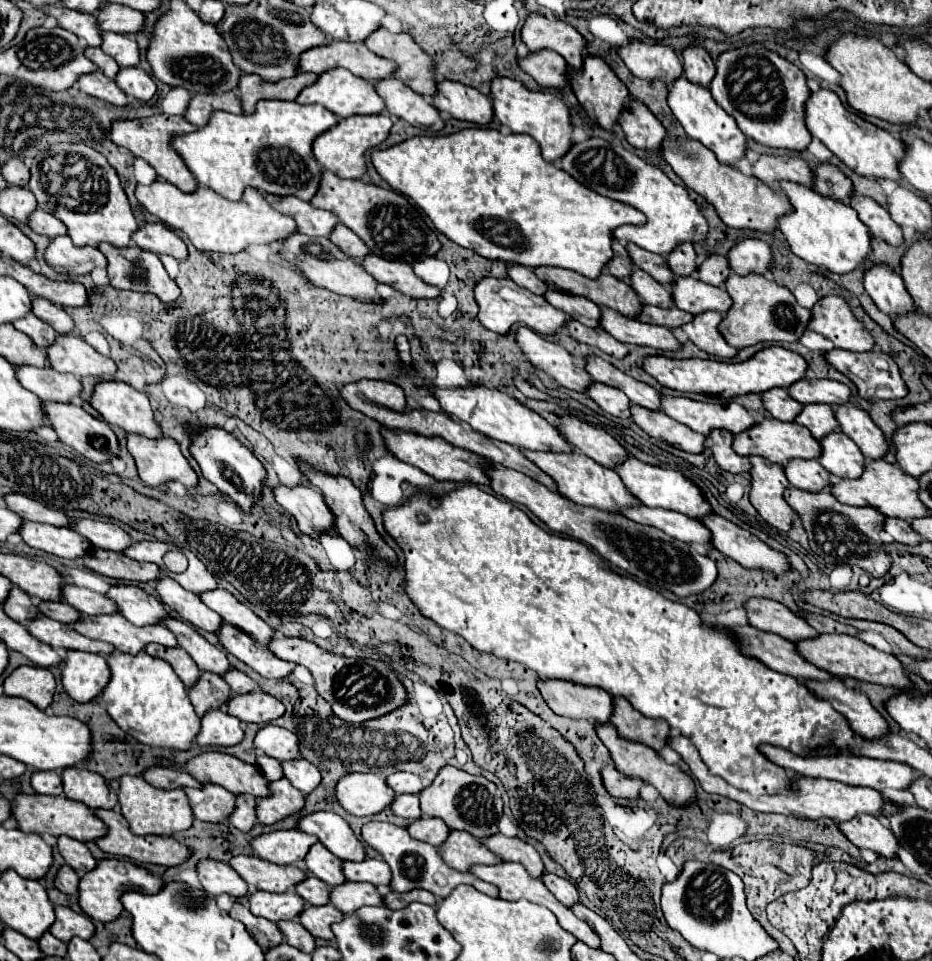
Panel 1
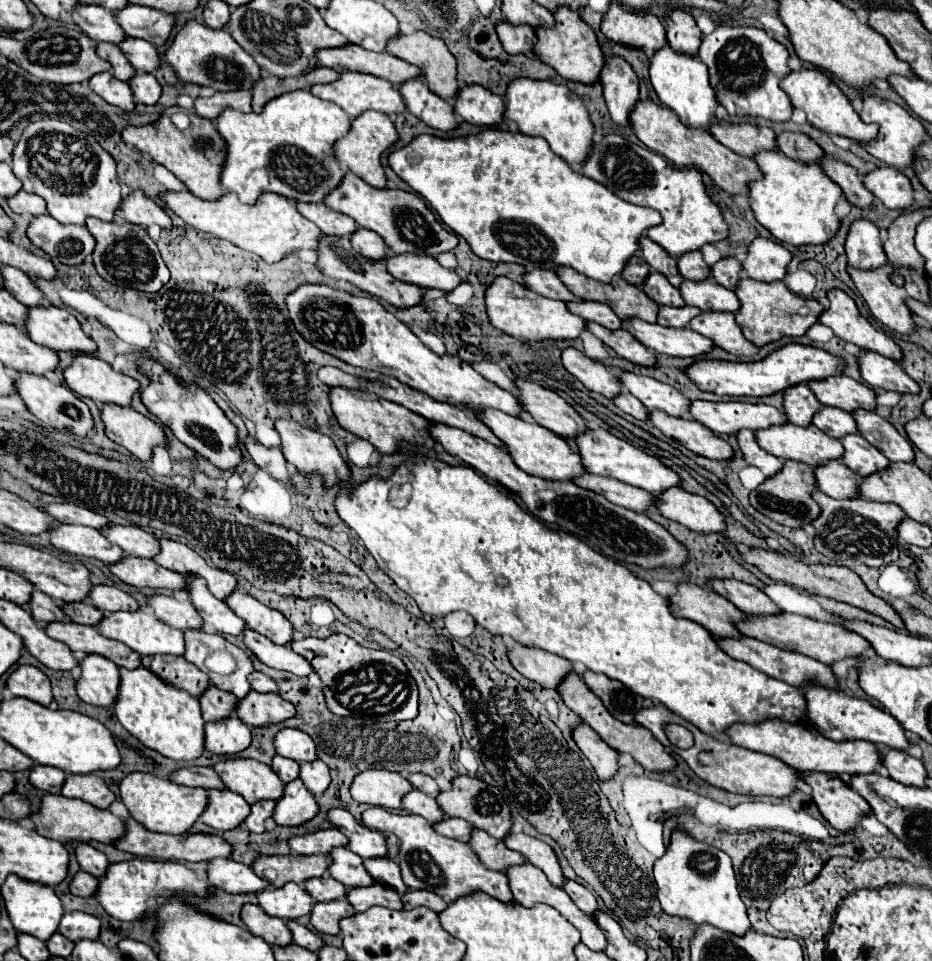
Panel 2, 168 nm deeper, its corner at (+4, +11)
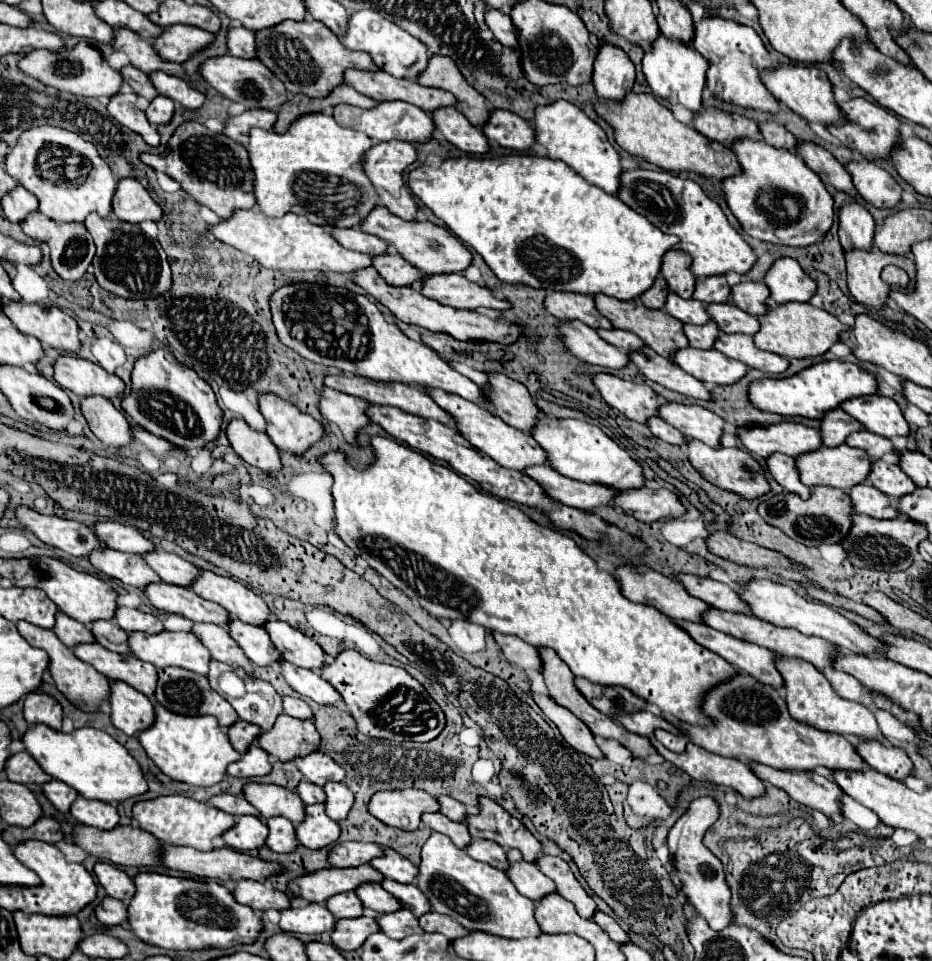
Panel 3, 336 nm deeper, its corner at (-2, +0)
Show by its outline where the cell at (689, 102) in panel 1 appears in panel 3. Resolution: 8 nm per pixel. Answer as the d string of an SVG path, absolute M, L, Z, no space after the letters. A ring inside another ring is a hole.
M659 35L655 43L651 43L645 49L645 55L641 59L641 71L653 89L655 95L661 99L669 99L671 93L677 93L679 103L687 107L691 113L701 109L701 93L705 87L705 73L707 73L707 61L701 53L697 53L693 47L687 47L687 43L671 41Z

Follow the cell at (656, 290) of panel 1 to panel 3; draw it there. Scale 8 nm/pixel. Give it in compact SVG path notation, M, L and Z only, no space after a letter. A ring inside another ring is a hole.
M669 293L667 303L665 303L665 311L669 315L673 315L675 319L679 319L681 323L691 323L691 325L703 325L709 323L711 317L707 313L707 305L697 301L697 299L681 299L675 293Z

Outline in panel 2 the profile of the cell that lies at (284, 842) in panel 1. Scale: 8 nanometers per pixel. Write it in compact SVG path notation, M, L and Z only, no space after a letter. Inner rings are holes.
M337 828L329 830L317 830L303 836L291 836L287 840L291 852L295 854L327 854L329 848L345 846L345 836L337 832Z

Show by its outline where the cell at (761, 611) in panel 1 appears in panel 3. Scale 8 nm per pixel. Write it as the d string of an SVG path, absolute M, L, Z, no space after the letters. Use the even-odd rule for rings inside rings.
M677 573L675 577L681 581L681 585L685 587L685 591L689 595L705 601L707 605L711 605L715 609L725 609L725 611L733 611L733 613L749 613L749 607L725 583L719 583L719 581L713 581L707 577L689 575L689 573Z

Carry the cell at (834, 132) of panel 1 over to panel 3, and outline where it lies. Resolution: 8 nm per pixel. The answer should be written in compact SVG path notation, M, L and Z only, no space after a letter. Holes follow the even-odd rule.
M777 65L777 67L761 71L759 77L775 99L783 101L789 109L793 109L803 119L819 121L825 127L831 123L843 123L843 113L839 105L835 103L831 83L827 81L827 75L819 67L815 65Z

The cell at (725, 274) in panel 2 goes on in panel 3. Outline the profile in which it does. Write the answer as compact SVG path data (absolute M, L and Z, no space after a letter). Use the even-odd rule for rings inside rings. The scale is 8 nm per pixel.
M739 283L731 289L731 301L739 309L747 311L753 317L761 317L767 311L769 289L765 283Z

